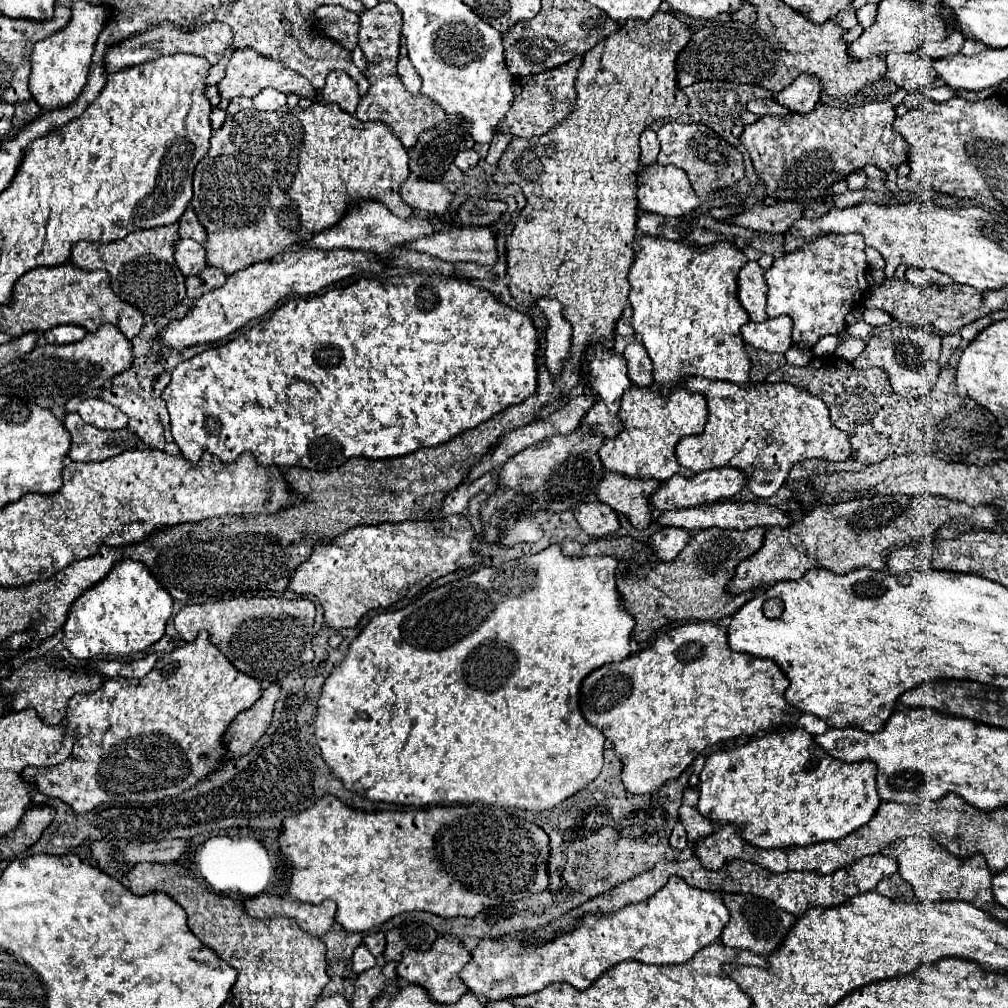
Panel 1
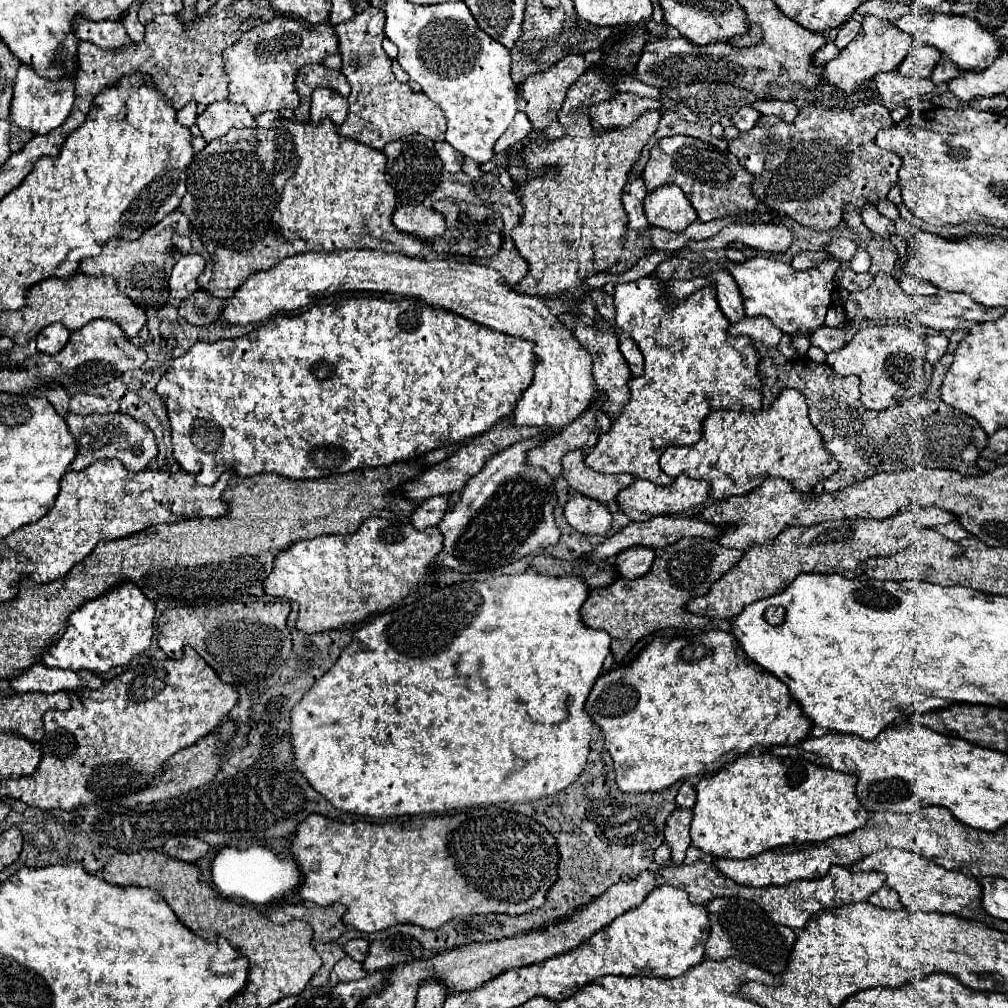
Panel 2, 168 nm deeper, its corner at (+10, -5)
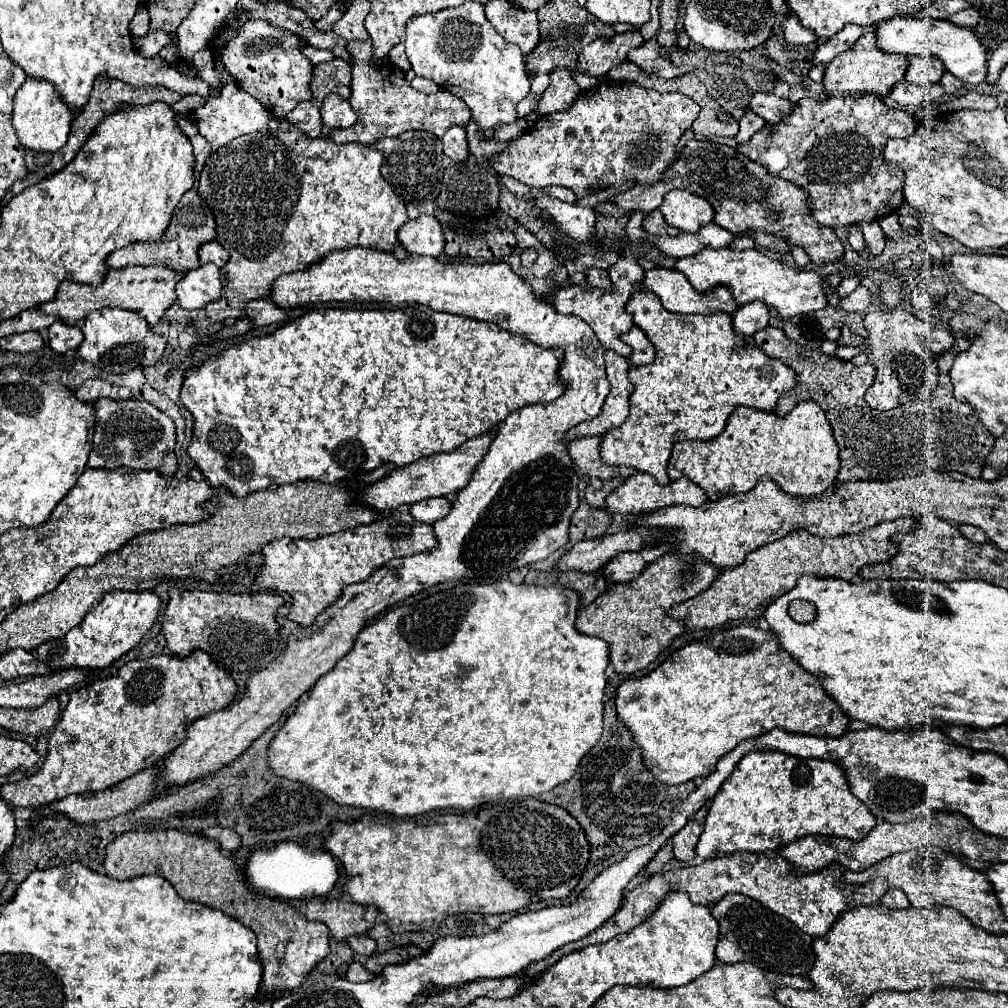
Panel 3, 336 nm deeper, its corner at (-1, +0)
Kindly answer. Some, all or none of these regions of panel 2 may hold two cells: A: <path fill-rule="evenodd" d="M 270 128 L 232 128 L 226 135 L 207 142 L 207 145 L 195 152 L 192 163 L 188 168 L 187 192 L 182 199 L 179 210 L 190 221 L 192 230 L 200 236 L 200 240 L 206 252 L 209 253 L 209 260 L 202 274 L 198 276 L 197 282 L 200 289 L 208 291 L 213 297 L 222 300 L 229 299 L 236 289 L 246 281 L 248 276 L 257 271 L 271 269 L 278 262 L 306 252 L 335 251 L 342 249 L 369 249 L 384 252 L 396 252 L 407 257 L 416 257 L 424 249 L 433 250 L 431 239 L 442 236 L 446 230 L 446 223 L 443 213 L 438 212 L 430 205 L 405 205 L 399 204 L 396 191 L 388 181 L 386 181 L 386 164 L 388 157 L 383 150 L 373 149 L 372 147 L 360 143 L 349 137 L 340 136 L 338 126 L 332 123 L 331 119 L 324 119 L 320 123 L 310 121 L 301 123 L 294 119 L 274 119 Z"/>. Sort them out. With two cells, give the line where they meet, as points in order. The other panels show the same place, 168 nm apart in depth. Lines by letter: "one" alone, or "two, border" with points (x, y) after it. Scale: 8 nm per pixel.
A: two, border (398, 202), (392, 211), (391, 222), (404, 232), (416, 234), (430, 241)

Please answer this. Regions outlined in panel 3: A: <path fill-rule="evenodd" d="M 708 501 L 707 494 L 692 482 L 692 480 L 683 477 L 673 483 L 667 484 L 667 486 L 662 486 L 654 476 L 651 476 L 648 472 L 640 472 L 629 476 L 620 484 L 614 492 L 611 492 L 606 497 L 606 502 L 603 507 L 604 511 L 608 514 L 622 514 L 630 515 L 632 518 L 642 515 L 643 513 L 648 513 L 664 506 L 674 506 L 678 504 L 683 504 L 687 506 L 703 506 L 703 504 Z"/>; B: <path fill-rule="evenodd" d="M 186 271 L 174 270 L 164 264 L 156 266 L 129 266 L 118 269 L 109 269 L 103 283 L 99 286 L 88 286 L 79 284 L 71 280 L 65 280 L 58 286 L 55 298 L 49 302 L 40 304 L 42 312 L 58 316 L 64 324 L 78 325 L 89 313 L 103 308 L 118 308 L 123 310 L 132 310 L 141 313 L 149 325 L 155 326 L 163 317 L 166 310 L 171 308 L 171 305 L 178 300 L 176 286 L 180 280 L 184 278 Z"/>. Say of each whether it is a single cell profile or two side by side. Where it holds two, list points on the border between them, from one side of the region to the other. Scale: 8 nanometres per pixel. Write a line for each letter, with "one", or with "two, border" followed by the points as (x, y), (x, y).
A: one
B: one

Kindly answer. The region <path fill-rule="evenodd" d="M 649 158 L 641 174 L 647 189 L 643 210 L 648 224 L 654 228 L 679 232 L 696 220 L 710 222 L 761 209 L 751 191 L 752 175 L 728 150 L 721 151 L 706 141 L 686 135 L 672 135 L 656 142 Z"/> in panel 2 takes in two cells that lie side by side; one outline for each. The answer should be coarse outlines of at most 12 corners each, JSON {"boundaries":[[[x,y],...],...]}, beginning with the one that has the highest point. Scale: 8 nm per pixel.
{"boundaries":[[[686,135],[650,149],[647,192],[673,183],[699,221],[760,211],[734,154]],[[666,183],[647,192],[648,224],[683,231],[698,220],[684,191]]]}

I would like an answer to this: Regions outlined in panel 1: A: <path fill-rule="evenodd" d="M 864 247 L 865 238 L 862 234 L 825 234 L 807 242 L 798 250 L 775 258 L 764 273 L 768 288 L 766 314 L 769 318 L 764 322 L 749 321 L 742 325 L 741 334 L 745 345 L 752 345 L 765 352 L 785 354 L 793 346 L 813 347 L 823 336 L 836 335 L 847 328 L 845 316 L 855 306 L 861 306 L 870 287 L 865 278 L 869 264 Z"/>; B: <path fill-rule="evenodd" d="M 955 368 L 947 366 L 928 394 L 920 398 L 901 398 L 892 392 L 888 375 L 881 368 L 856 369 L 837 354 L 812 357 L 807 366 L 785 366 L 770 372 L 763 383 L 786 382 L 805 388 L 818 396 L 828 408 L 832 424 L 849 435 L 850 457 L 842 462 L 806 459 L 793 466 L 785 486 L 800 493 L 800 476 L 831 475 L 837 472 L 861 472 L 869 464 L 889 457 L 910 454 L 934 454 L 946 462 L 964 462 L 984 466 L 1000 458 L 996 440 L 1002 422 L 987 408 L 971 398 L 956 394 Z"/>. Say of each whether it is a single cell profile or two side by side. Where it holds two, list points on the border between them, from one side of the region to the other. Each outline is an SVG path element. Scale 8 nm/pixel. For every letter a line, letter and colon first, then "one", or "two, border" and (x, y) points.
A: two, border (769, 317), (777, 314), (784, 314), (789, 317), (792, 321), (791, 337), (794, 345)
B: one

